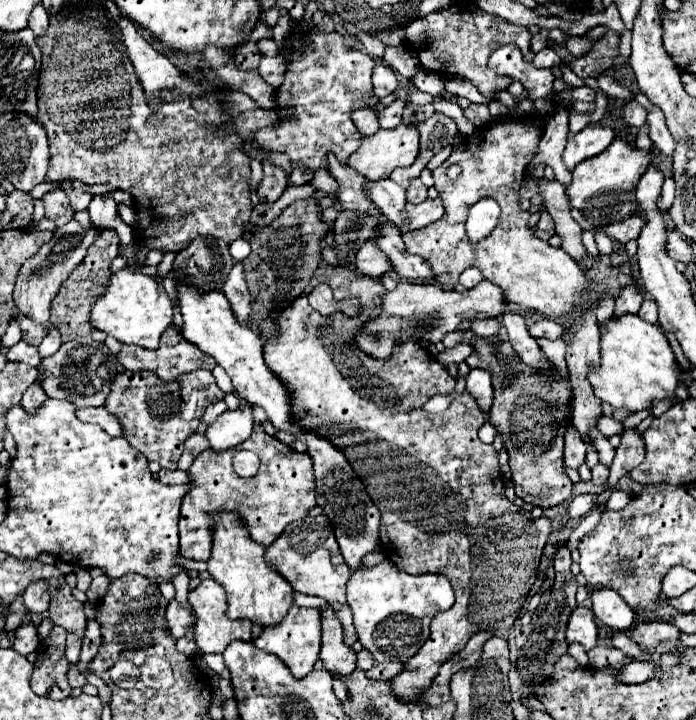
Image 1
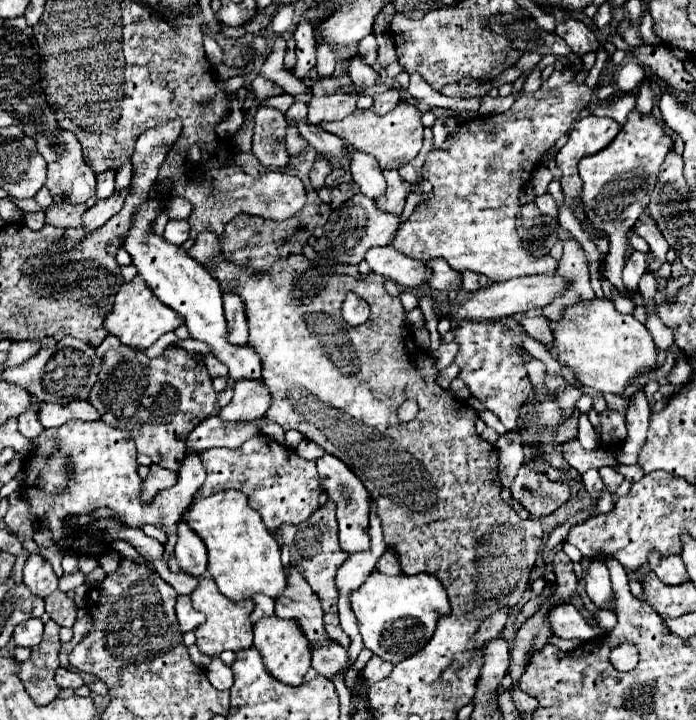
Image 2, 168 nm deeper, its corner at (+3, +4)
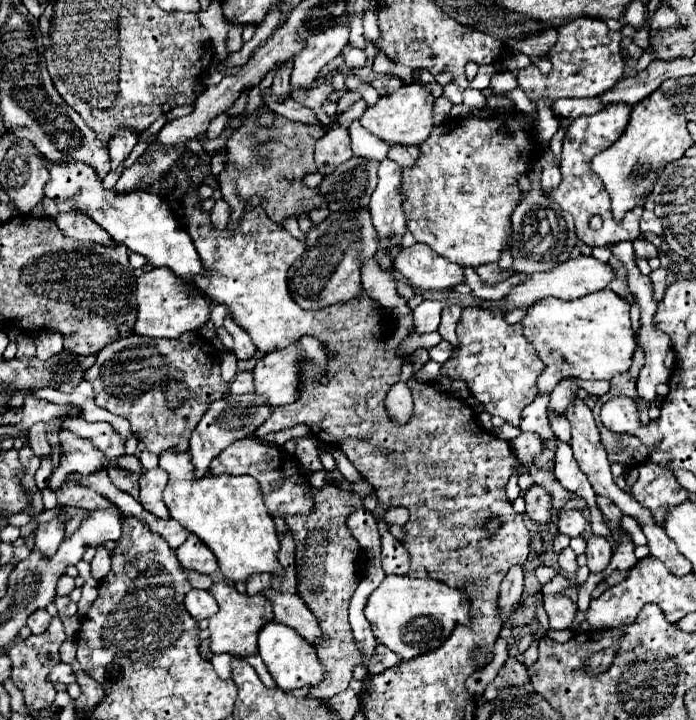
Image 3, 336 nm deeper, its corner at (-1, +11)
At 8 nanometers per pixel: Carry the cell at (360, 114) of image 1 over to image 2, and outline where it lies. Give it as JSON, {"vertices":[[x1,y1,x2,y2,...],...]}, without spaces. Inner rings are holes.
{"vertices":[[333,94,313,96,308,105,308,122,319,124,322,121,340,121,356,110,356,96,348,94]]}

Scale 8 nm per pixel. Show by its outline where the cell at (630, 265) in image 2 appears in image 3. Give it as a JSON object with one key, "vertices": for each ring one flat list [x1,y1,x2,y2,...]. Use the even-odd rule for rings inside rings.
{"vertices":[[642,235,638,239,634,239,632,243,634,243,634,249,636,249,636,257,640,257,640,259,652,259,652,257,658,255,658,249,652,243,648,243]]}

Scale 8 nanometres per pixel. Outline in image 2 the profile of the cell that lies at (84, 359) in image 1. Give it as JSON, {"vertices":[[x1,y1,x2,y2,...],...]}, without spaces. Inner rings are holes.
{"vertices":[[64,338,56,344,56,348,40,350,36,356,28,358,18,366,8,366,2,372,2,380,8,384,16,384,28,390,42,402,60,402,66,404,70,400,86,400,90,388,96,382,102,360,94,354,94,348,86,346,76,338]]}

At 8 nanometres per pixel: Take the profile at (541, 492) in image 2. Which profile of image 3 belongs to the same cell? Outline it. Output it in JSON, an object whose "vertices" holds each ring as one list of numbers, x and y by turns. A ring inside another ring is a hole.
{"vertices":[[532,485,524,493,524,501,526,501,526,513,530,515,532,521,546,523,550,519,550,515,552,515,552,495,544,487]]}

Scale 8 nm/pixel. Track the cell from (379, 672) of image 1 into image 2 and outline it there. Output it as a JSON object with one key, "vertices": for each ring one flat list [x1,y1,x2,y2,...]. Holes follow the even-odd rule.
{"vertices":[[372,656,372,658,366,662,362,674,364,674,364,678,366,678,368,682,378,682,378,680,388,678,390,672,392,672,392,668,394,668,394,666,392,666,390,662,384,662,382,658]]}

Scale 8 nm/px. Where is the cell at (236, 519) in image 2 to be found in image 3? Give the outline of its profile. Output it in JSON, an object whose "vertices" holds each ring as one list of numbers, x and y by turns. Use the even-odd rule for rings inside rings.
{"vertices":[[166,451,160,455,160,467,168,471,170,481,164,489,164,503,170,515,186,527,190,533,198,535,216,555,218,569,232,581,248,581,256,573,270,573,282,577,282,565,278,561,280,541,276,527,268,509,262,501,258,483,250,475,206,475,202,479,194,477,190,469,188,453]]}

